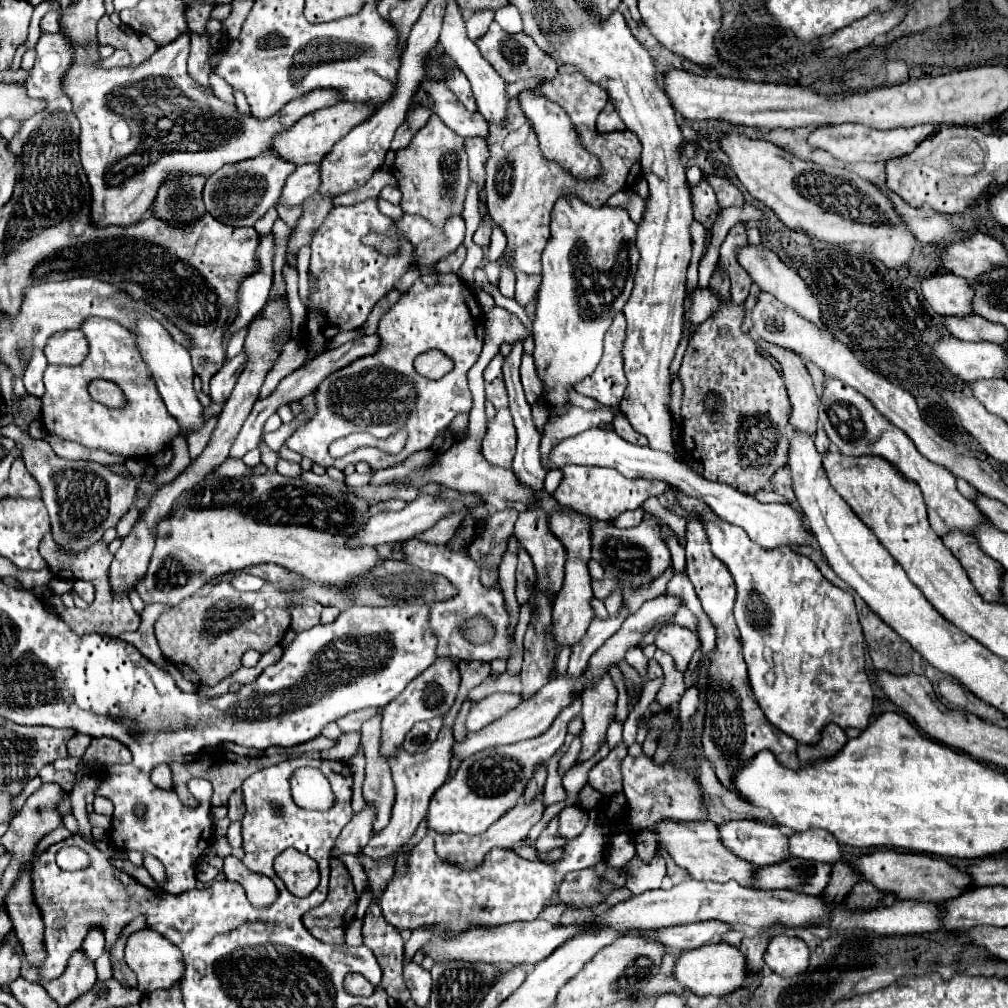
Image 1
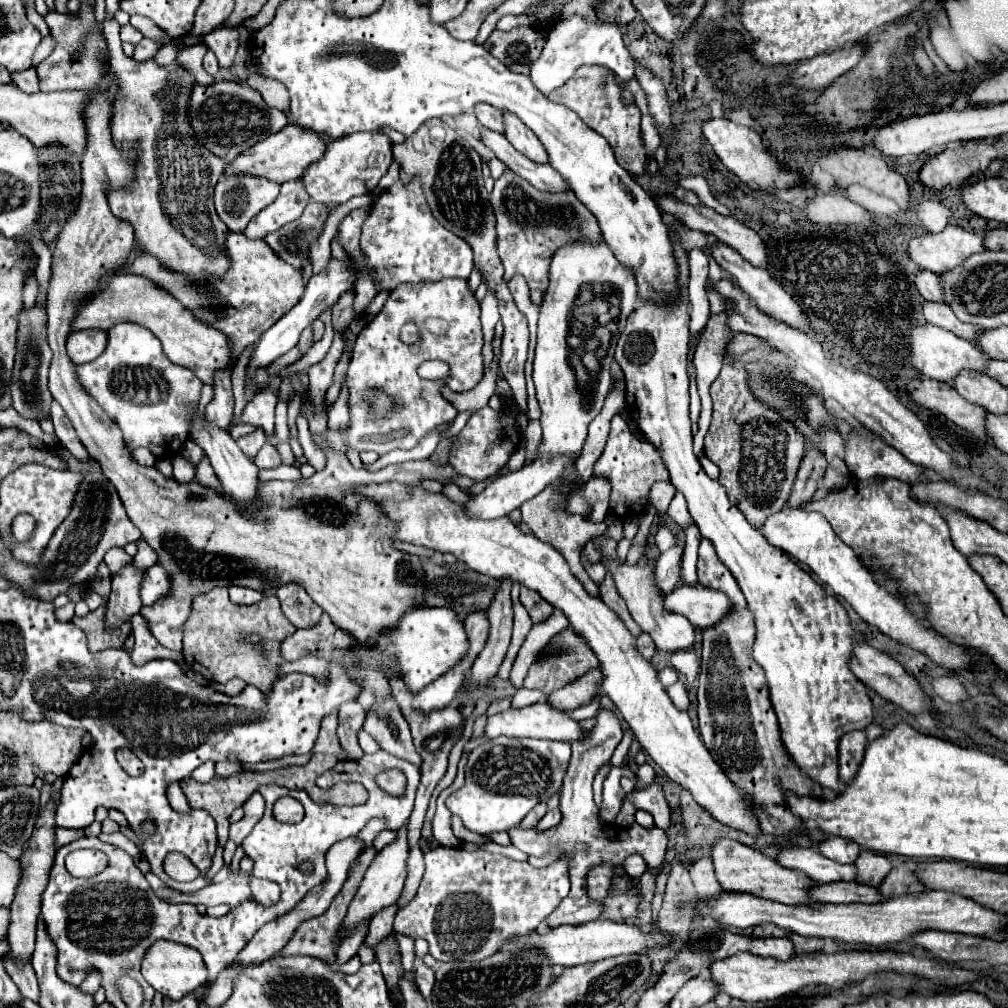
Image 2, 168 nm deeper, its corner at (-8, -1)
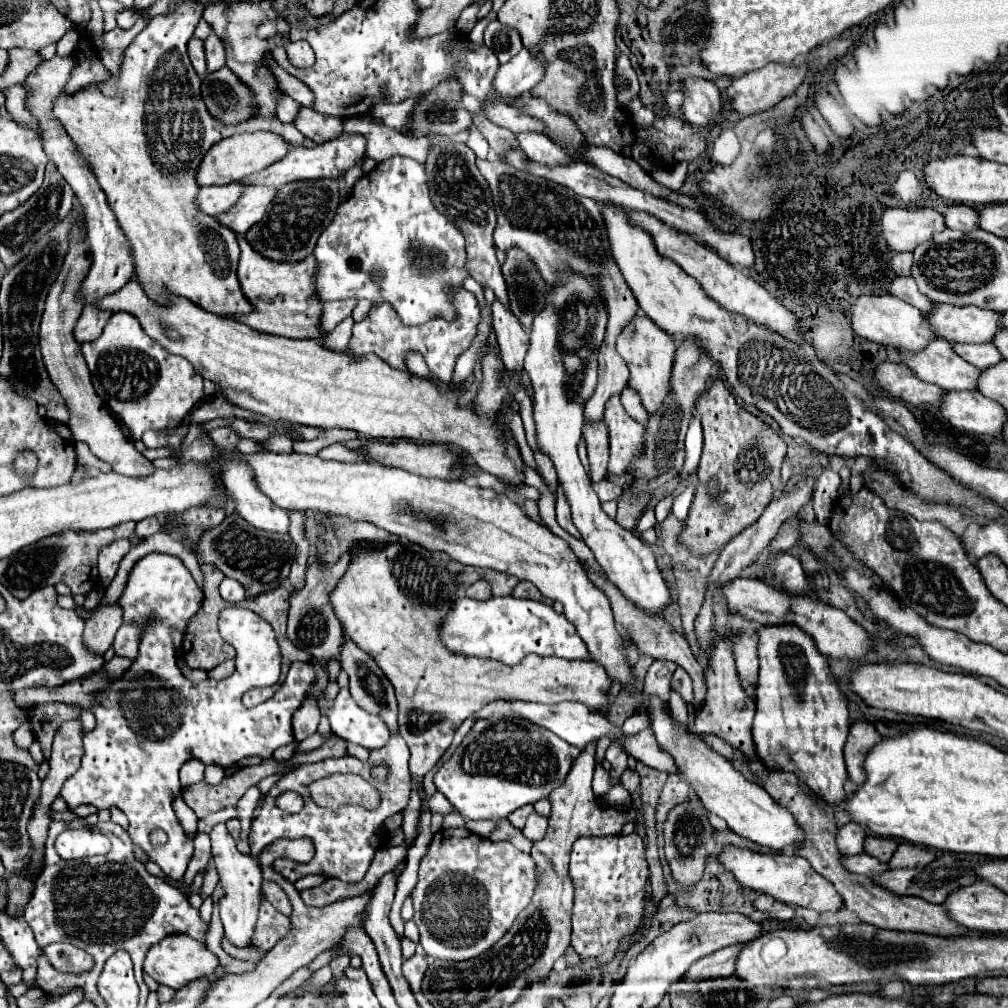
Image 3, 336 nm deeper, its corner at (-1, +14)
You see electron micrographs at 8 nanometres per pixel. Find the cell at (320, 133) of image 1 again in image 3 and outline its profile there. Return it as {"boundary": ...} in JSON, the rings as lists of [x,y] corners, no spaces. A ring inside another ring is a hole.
{"boundary":[[[255,131],[255,133],[237,133],[233,137],[227,137],[219,143],[215,143],[207,155],[203,157],[197,173],[199,185],[225,185],[237,179],[243,179],[251,173],[259,173],[267,169],[267,165],[273,165],[275,161],[283,159],[287,151],[291,151],[295,145],[283,139],[279,133],[273,131]]]}

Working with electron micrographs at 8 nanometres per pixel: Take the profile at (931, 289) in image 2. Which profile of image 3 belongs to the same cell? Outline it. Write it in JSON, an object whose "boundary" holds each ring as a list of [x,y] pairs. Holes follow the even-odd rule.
{"boundary":[[[895,253],[891,259],[891,267],[897,275],[911,275],[911,265],[913,265],[913,253]]]}

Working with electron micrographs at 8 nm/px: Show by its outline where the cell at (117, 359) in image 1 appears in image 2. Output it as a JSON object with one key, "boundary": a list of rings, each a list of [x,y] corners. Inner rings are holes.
{"boundary":[[[116,324],[108,330],[108,346],[104,354],[90,364],[78,366],[78,380],[120,426],[130,448],[166,448],[168,456],[180,454],[190,432],[190,416],[198,410],[202,382],[188,368],[172,364],[162,352],[160,340],[148,328],[142,328],[140,324]]]}

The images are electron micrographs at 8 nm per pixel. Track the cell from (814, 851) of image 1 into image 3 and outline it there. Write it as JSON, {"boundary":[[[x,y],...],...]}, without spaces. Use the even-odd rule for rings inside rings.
{"boundary":[[[847,823],[843,827],[839,827],[837,831],[837,845],[839,851],[843,855],[857,855],[863,853],[863,841],[865,841],[865,831],[863,827],[855,825],[855,823]]]}

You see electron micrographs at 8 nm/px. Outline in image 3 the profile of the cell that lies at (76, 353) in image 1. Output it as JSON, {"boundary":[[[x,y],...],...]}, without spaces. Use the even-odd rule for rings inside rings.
{"boundary":[[[85,305],[81,317],[79,317],[77,325],[75,325],[75,331],[73,331],[75,341],[77,343],[95,341],[101,335],[101,331],[103,331],[105,323],[109,321],[109,317],[111,317],[109,311],[103,311],[99,307],[95,307],[95,305]]]}

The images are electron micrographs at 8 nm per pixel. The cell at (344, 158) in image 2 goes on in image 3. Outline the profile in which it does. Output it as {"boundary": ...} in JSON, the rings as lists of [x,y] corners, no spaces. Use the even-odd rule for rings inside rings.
{"boundary":[[[341,133],[335,139],[315,143],[313,147],[293,147],[287,157],[273,163],[271,167],[263,169],[261,173],[255,173],[251,177],[245,177],[249,185],[271,185],[271,187],[283,187],[291,181],[315,181],[315,179],[339,179],[341,173],[347,173],[351,167],[355,167],[363,157],[367,149],[367,139],[361,133]]]}

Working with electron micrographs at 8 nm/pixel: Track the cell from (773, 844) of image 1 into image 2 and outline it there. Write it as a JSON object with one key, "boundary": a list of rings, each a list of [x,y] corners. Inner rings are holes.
{"boundary":[[[786,848],[776,858],[782,866],[792,870],[802,870],[816,882],[852,882],[856,880],[856,866],[852,864],[838,864],[820,852],[816,854],[812,848]]]}

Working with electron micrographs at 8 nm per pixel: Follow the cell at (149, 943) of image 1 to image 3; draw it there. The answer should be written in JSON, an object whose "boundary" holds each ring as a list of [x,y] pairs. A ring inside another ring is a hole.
{"boundary":[[[171,935],[171,937],[163,937],[163,941],[155,943],[147,951],[143,971],[149,977],[153,977],[157,983],[167,985],[167,987],[177,991],[187,981],[193,981],[193,979],[199,979],[199,977],[209,977],[217,969],[217,965],[219,965],[217,957],[211,951],[207,951],[207,947],[203,943],[199,943],[199,941],[195,941],[193,937],[187,937],[187,935]]]}

